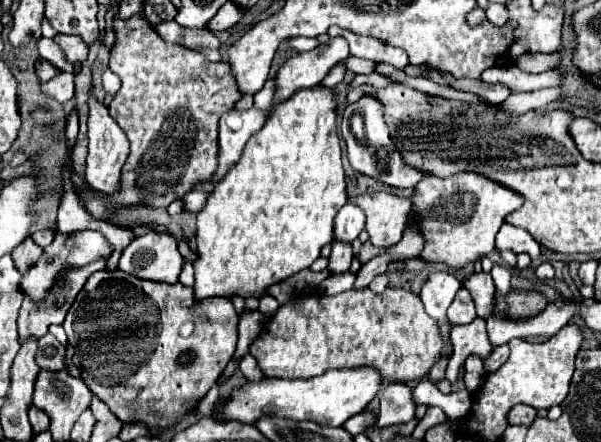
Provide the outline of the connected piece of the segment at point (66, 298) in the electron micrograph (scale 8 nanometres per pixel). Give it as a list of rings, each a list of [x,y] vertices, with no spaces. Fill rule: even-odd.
[[[99,259],[97,263],[89,263],[87,267],[81,267],[77,271],[67,271],[65,275],[61,275],[59,283],[49,291],[47,299],[41,305],[35,305],[33,301],[25,299],[17,319],[19,343],[27,341],[29,337],[37,339],[47,335],[49,325],[61,325],[77,293],[83,289],[85,281],[95,271],[105,269],[105,263],[107,263],[105,259]]]

